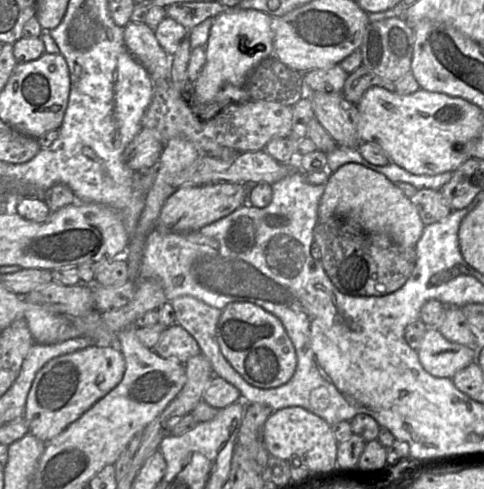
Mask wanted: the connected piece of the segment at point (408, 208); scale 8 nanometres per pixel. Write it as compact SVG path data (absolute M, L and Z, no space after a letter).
M346 163L330 175L325 183L317 215L318 221L338 217L350 224L355 224L366 234L385 235L393 243L405 247L415 247L425 227L415 206L394 183L385 175L356 163Z

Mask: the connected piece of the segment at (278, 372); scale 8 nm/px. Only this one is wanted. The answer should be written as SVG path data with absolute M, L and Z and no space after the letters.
M232 302L222 310L217 325L217 341L226 360L254 387L279 387L287 383L296 371L295 347L282 322L253 303Z

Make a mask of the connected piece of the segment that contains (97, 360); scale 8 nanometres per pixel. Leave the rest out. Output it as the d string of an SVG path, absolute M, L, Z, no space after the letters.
M92 345L50 360L36 374L27 396L23 417L29 433L49 442L112 391L123 379L125 369L118 347Z

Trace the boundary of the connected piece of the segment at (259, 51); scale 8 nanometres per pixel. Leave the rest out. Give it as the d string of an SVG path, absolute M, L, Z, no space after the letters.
M224 9L214 18L205 45L206 63L194 84L195 98L199 103L212 102L225 84L243 87L250 72L261 61L274 56L272 23L269 14L255 9Z

